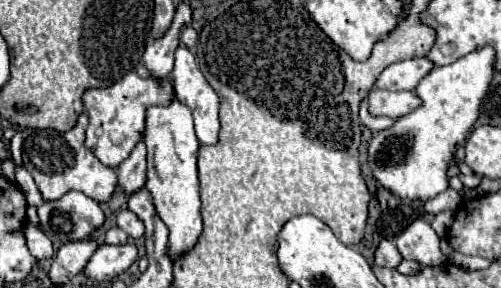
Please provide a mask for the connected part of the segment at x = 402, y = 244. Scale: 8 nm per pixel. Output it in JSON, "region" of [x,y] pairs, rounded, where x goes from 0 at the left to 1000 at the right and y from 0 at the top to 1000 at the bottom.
{"region":[[[830,760],[790,830],[794,872],[806,899],[822,899],[846,927],[866,927],[890,906],[878,872],[878,830],[866,795],[846,767]]]}

